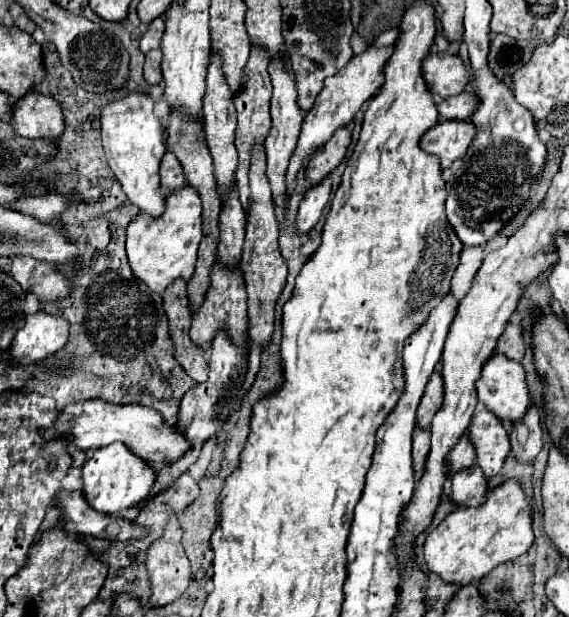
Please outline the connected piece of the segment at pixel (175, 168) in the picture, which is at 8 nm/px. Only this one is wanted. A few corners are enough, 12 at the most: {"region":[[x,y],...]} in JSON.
{"region":[[172,153],[162,159],[160,179],[166,193],[186,183],[182,165]]}

